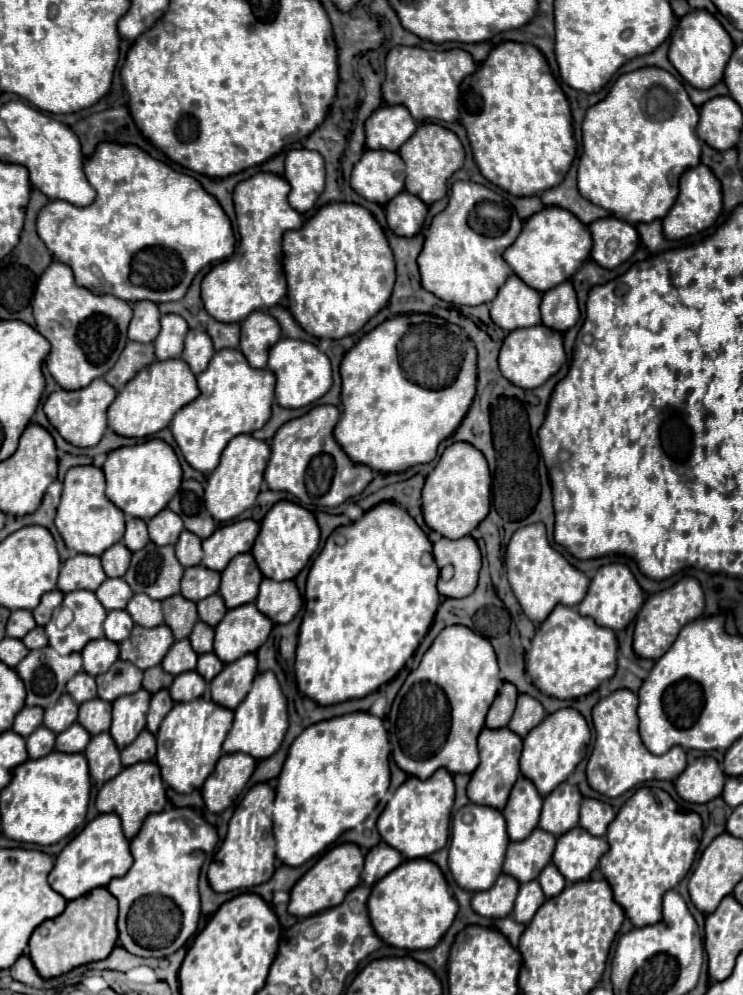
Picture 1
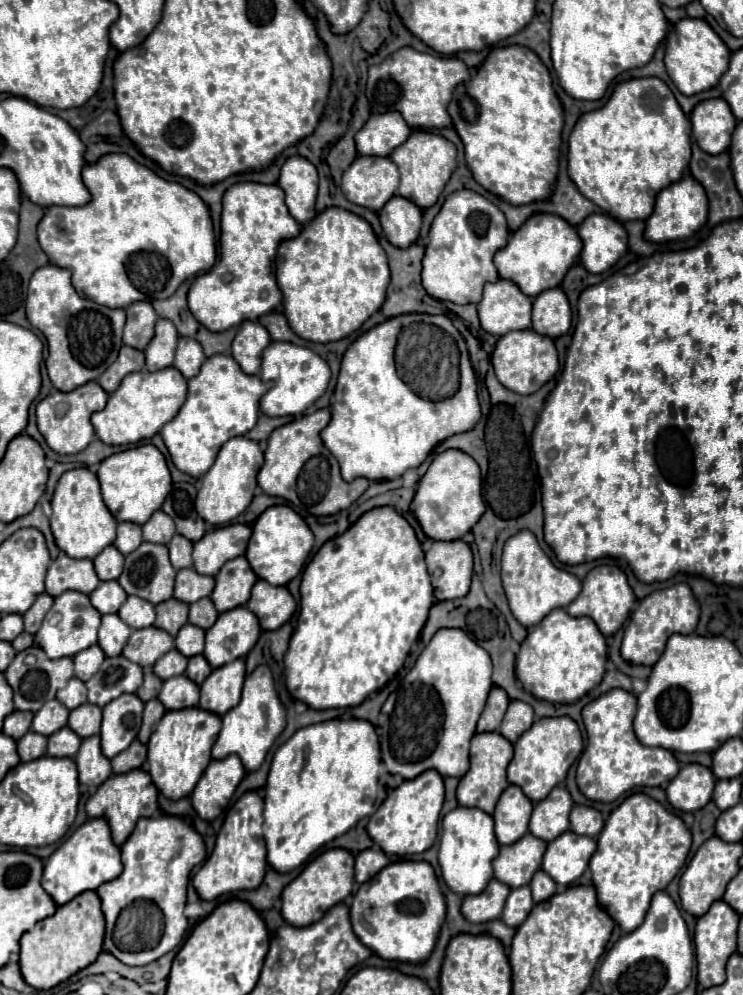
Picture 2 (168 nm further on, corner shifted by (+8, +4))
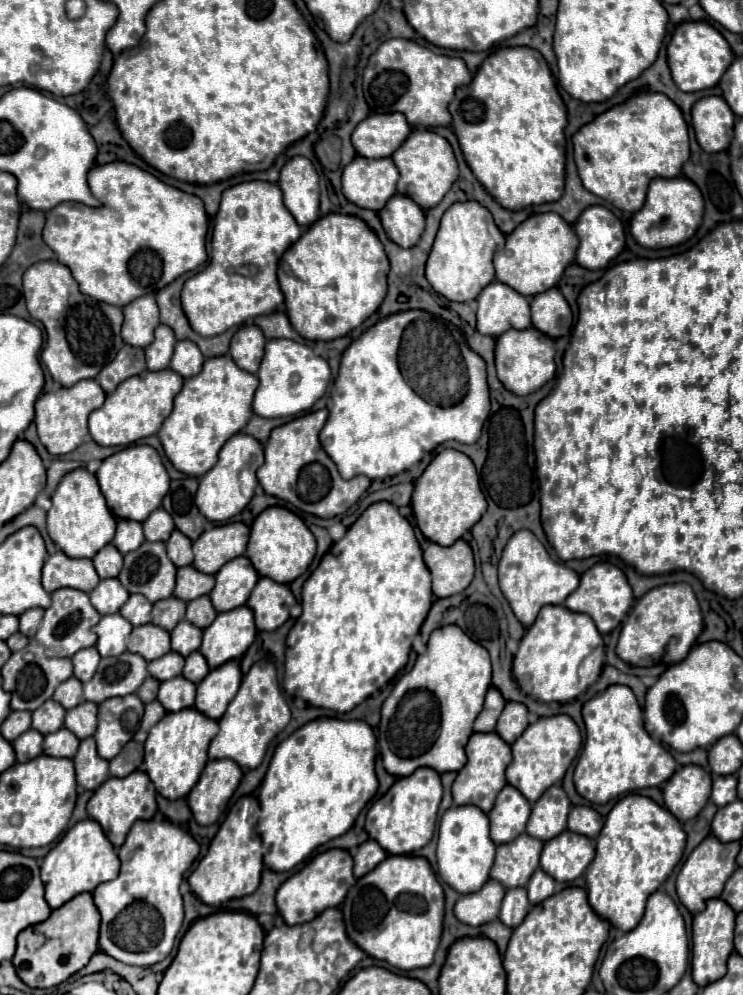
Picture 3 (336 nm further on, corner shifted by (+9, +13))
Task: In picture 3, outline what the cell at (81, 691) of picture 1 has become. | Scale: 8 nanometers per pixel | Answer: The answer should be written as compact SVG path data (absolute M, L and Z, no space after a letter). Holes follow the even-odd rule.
M72 676L70 680L62 682L62 684L56 688L56 692L54 692L52 698L54 698L58 704L62 704L64 710L70 710L70 708L82 704L82 702L84 702L84 696L82 696L82 682Z

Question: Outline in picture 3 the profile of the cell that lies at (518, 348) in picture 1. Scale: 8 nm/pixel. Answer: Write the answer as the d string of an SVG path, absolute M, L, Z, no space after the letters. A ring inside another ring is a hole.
M536 328L526 330L510 330L496 338L496 370L498 378L506 390L516 396L526 396L542 388L556 372L554 364L554 340L542 336Z

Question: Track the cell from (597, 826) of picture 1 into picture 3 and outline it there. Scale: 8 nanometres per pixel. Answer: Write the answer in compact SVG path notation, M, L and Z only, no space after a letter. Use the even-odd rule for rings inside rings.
M574 806L570 810L570 820L568 820L568 830L570 832L582 834L582 836L592 840L592 838L598 836L602 826L604 826L604 820L594 808L590 808L590 806Z

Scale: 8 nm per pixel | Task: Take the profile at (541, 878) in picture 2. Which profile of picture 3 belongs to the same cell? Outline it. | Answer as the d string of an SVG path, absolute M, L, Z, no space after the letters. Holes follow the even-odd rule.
M538 870L530 878L530 882L526 886L526 892L528 892L528 900L530 900L532 906L540 904L542 900L546 900L548 896L554 894L554 880L550 876L546 876L546 872Z

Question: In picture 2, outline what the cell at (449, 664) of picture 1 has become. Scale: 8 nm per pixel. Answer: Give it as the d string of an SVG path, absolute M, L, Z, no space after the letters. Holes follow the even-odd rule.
M439 629L429 645L421 651L415 667L405 675L401 695L393 695L381 711L381 725L377 727L381 757L391 775L415 779L427 769L439 771L443 777L463 777L469 769L469 741L475 735L477 719L485 707L487 695L493 687L491 659L463 629Z

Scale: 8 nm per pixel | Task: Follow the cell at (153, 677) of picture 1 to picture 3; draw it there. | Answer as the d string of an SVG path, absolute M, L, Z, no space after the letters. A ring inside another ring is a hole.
M148 676L148 678L146 678L146 684L142 684L142 688L140 688L136 694L138 694L138 698L140 698L144 704L148 704L148 702L154 702L154 700L156 700L158 688L160 688L160 682L154 680L152 676Z

